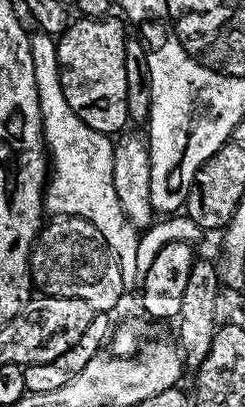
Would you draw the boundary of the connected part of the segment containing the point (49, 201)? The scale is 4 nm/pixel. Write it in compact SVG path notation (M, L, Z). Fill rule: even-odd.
M31 33L30 51L38 88L42 136L46 139L48 151L45 209L54 216L67 214L88 220L88 224L92 224L92 228L104 236L104 244L108 244L120 264L123 291L137 291L140 279L136 274L136 250L140 230L124 216L124 208L120 208L120 199L116 197L116 187L112 184L114 144L111 135L88 128L88 124L84 124L84 120L80 120L80 116L68 108L64 88L60 88L57 41L49 34Z

